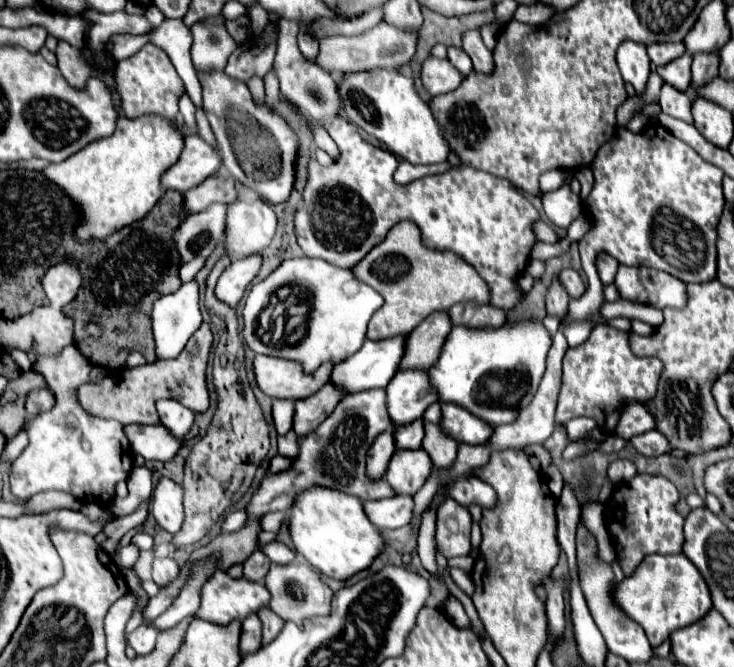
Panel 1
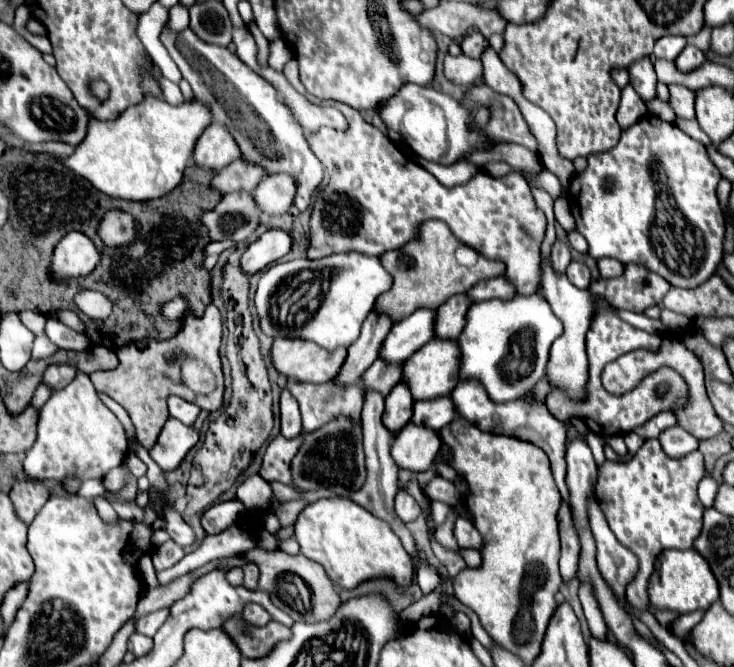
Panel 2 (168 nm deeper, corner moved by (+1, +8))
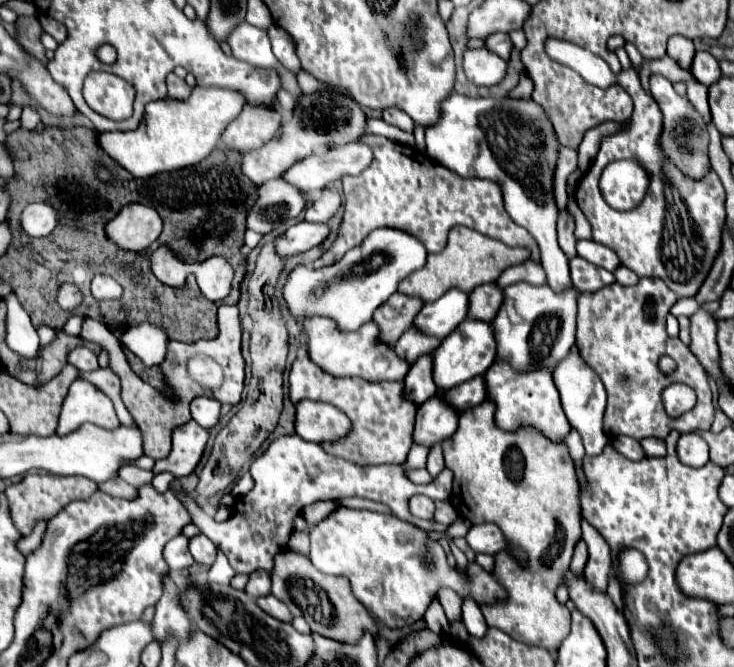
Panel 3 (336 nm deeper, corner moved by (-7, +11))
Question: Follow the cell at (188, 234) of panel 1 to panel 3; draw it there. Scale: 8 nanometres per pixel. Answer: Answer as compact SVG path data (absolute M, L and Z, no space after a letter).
M282 179L266 181L258 187L256 205L248 211L246 229L252 229L260 235L270 233L278 225L296 219L306 205L304 195Z

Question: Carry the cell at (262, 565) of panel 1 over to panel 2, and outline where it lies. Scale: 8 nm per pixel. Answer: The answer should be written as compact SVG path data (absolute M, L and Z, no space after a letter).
M246 564L244 568L244 586L248 588L248 590L256 590L258 588L258 568L254 566L254 564Z

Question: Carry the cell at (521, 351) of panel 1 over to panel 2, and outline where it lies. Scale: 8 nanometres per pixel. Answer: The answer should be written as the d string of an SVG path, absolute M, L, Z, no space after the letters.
M516 294L512 300L484 300L476 302L468 310L468 326L464 326L464 332L460 334L458 342L462 348L462 366L460 366L460 378L474 378L484 384L490 398L494 402L510 402L524 394L528 394L540 378L544 378L548 352L552 342L562 334L560 320L552 314L548 302L540 294L532 296L520 296Z

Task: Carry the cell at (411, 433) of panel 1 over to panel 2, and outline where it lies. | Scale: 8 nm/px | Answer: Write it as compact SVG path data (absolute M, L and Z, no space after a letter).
M440 396L436 400L420 400L414 406L412 422L426 424L428 428L434 428L440 432L446 424L450 424L456 416L456 406L450 396Z

